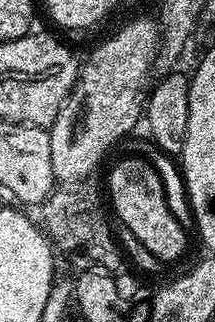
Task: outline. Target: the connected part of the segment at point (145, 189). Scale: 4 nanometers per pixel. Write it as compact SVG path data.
M140 158L122 159L108 174L106 194L114 218L116 213L115 221L130 228L130 232L149 250L150 256L154 256L161 264L176 262L187 252L188 234L168 203L168 194L164 191L164 182L159 172L150 163Z

